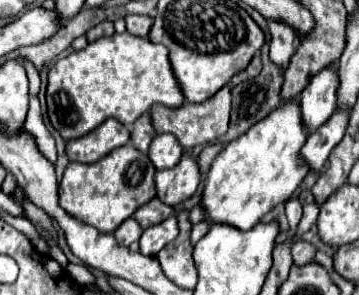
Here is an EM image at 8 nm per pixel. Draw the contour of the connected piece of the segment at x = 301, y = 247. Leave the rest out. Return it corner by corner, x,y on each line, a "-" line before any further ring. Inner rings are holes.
298,240
292,246
292,258
294,258
294,264
298,264
298,266
304,266
304,264
312,262
314,254
316,254
316,248
306,240

